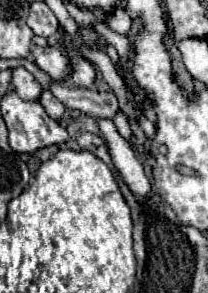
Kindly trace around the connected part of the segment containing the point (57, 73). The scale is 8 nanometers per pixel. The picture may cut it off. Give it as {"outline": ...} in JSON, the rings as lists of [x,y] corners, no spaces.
{"outline":[[[34,46],[32,48],[32,58],[34,58],[36,66],[40,70],[44,70],[56,82],[68,80],[68,76],[72,74],[72,62],[60,48],[54,48],[54,46],[46,46],[46,48]]]}

